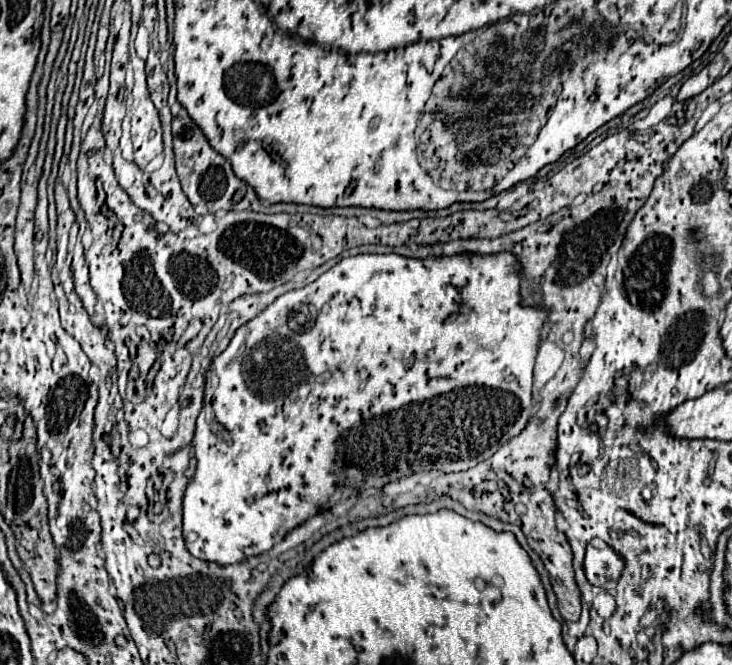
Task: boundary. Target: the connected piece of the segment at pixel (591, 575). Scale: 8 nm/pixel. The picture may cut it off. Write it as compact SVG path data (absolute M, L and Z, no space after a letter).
M592 545L586 547L586 557L584 557L584 573L586 579L592 585L604 585L608 579L618 579L622 573L624 561L618 553L614 553L610 547L596 549Z

